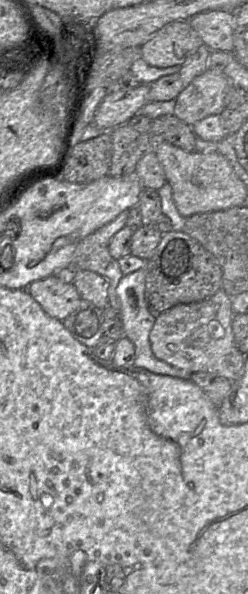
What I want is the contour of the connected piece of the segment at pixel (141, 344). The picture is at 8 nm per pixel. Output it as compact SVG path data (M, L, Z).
M145 266L131 274L123 275L116 287L116 294L120 301L119 315L123 324L124 337L127 337L135 347L134 367L145 369L155 374L190 380L193 373L175 368L157 359L151 350L149 335L156 318L149 312L145 299Z

